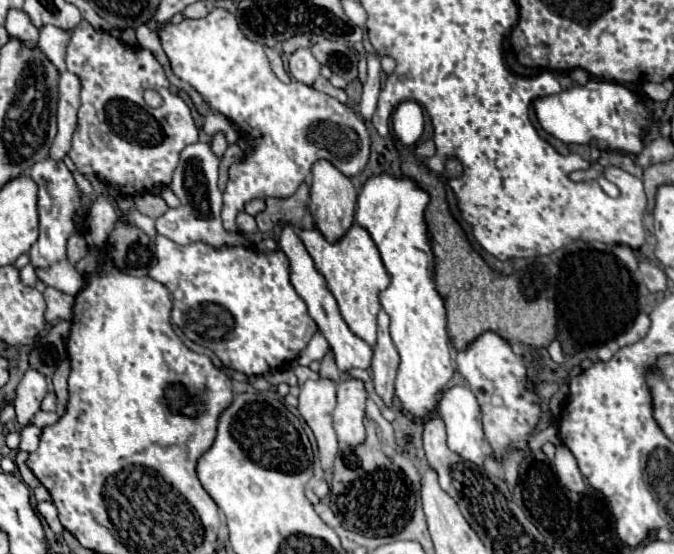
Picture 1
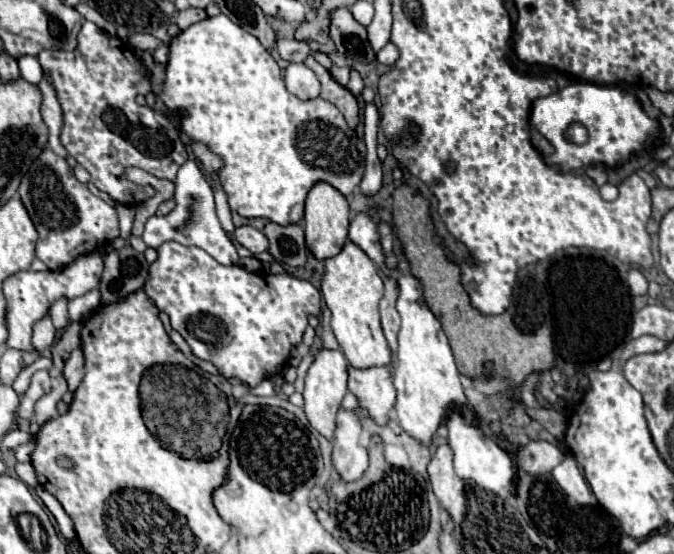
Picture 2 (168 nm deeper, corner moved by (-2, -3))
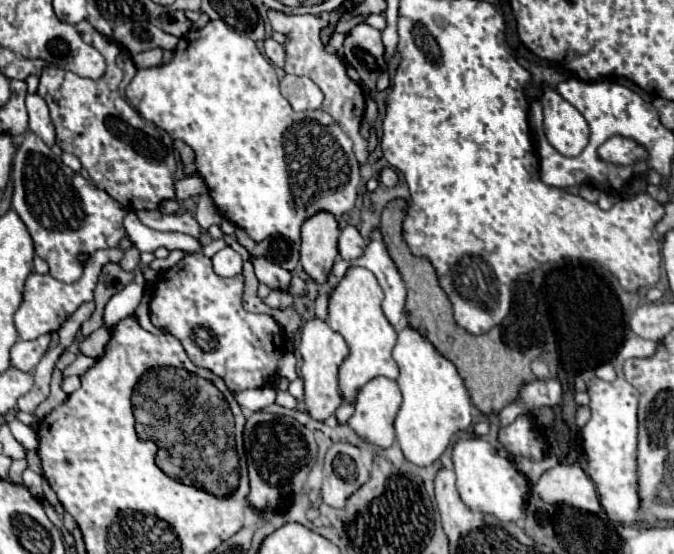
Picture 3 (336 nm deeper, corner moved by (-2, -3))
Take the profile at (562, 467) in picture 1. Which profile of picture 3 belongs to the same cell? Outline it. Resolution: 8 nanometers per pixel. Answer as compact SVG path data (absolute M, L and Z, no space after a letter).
M579 464L573 466L555 466L547 470L539 482L533 486L533 492L549 504L567 504L585 512L603 516L603 506L599 502L593 480L581 470Z

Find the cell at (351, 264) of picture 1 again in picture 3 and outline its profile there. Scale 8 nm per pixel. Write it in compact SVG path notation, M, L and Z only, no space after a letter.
M349 268L329 298L327 322L345 338L349 346L349 356L339 368L339 394L345 404L355 404L359 390L375 376L387 376L391 380L397 380L399 376L397 364L391 356L397 332L387 322L381 310L381 302L383 290L379 290L377 278L367 268Z

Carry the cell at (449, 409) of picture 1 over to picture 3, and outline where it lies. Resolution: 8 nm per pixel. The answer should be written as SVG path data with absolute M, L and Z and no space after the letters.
M483 438L459 440L453 446L453 466L457 474L457 490L467 508L497 516L501 522L517 522L525 518L525 500L531 486L527 478L517 472L507 458L499 456L497 448L493 448L489 442Z

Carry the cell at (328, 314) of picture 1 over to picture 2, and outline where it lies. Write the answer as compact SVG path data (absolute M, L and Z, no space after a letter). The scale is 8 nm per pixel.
M349 364L347 372L349 390L361 400L361 408L367 408L377 424L385 424L389 420L389 410L395 404L395 388L389 370L385 366L355 370Z

